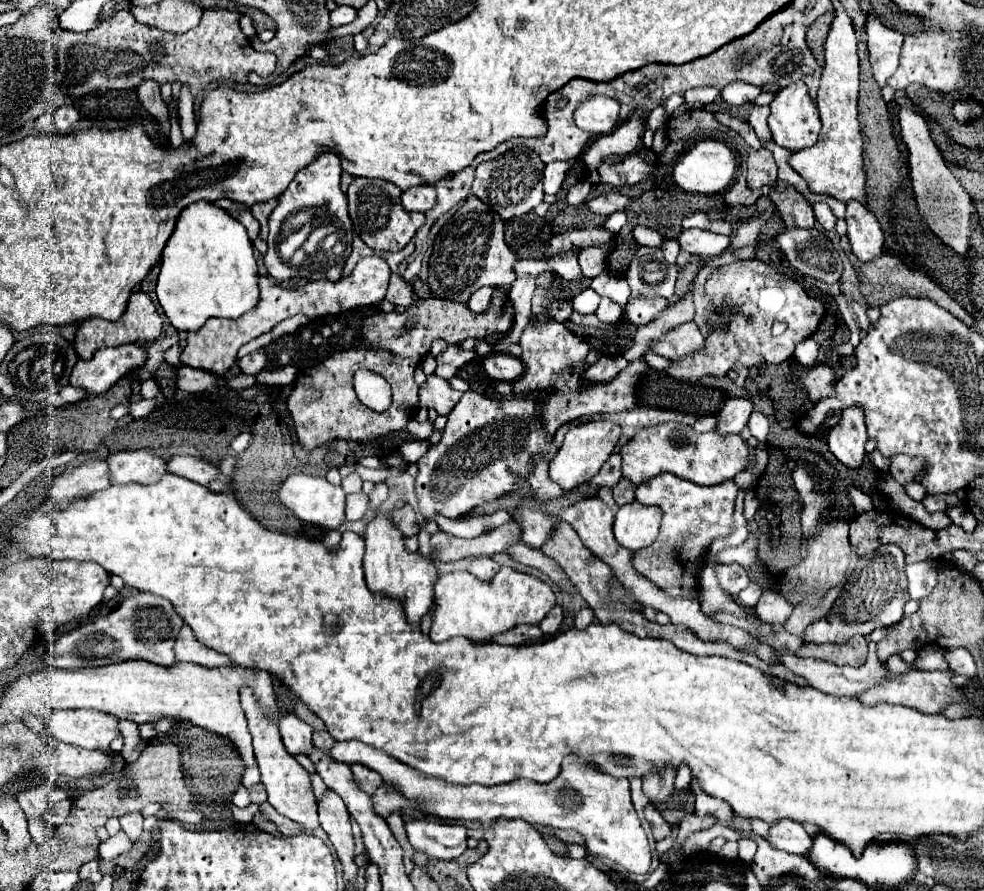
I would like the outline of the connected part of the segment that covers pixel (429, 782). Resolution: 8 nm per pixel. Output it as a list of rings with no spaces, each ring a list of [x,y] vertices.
[[[359,740],[337,742],[335,748],[327,752],[337,762],[343,764],[361,764],[397,788],[403,798],[415,800],[423,804],[427,814],[445,818],[445,820],[475,820],[475,822],[493,822],[499,818],[505,820],[525,820],[533,826],[543,824],[551,828],[573,828],[583,834],[583,844],[589,852],[609,858],[611,862],[623,866],[633,874],[647,874],[651,866],[651,846],[647,842],[647,834],[637,818],[637,812],[631,804],[629,780],[613,778],[609,774],[591,768],[589,764],[579,764],[575,754],[567,756],[563,762],[561,774],[547,784],[531,782],[531,780],[515,780],[511,784],[499,786],[459,786],[447,784],[445,780],[435,780],[435,776],[423,776],[423,772],[415,772],[415,768],[407,768],[387,752],[379,752]]]

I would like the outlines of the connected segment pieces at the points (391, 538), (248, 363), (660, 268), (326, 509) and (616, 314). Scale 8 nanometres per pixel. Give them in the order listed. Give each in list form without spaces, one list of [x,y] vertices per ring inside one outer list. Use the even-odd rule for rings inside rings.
[[[375,514],[375,518],[367,520],[365,526],[365,558],[363,558],[363,570],[367,586],[373,592],[385,592],[389,596],[397,596],[403,600],[405,614],[413,624],[421,622],[421,616],[429,610],[433,602],[433,584],[439,576],[437,562],[429,556],[423,556],[419,552],[409,552],[405,548],[405,536],[403,532],[393,524],[389,514]]]
[[[257,350],[255,354],[249,354],[249,356],[245,356],[245,358],[239,360],[239,370],[241,370],[243,374],[255,376],[255,374],[259,374],[259,372],[263,370],[265,362],[267,362],[265,350]]]
[[[639,246],[635,252],[627,282],[631,286],[631,298],[635,296],[659,296],[665,300],[671,300],[675,292],[675,280],[677,280],[677,266],[667,264],[663,258],[663,252],[659,248]]]
[[[293,474],[281,484],[279,500],[289,510],[293,510],[293,514],[303,522],[311,522],[329,530],[337,530],[345,522],[345,492],[341,486],[329,484],[325,478],[309,474]]]
[[[603,298],[597,312],[595,312],[595,316],[605,324],[615,324],[621,318],[621,314],[623,314],[623,308],[609,298]]]

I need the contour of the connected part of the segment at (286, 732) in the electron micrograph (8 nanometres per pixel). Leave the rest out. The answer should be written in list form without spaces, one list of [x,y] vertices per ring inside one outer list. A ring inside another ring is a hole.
[[[285,714],[279,720],[279,730],[281,730],[281,738],[283,744],[287,748],[287,752],[291,756],[299,756],[299,754],[313,754],[313,742],[311,742],[311,734],[313,730],[299,720],[295,714]]]

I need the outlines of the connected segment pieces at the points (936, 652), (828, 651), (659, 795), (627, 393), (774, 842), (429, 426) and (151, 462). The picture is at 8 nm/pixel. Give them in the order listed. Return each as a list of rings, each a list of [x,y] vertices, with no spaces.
[[[927,646],[919,650],[917,660],[911,664],[911,670],[947,670],[947,662],[943,658],[943,650],[939,646]]]
[[[863,636],[851,638],[847,644],[809,644],[805,642],[797,656],[801,658],[817,658],[831,664],[849,664],[863,666],[867,660],[867,640]]]
[[[665,768],[661,774],[647,774],[643,778],[643,792],[649,798],[651,804],[667,804],[673,796],[673,780],[675,772],[671,768]]]
[[[531,320],[525,328],[525,332],[521,334],[519,340],[523,354],[521,360],[525,364],[525,372],[523,376],[513,382],[513,392],[515,394],[525,394],[525,392],[539,392],[539,388],[527,388],[523,390],[521,386],[555,386],[549,390],[549,396],[543,400],[545,404],[545,428],[549,434],[555,434],[555,430],[567,422],[571,422],[573,418],[581,418],[587,414],[609,414],[609,412],[625,412],[625,410],[633,410],[635,408],[635,394],[637,394],[637,386],[639,386],[639,378],[643,372],[647,372],[647,364],[645,362],[631,362],[613,382],[609,384],[595,384],[595,386],[579,386],[579,378],[583,374],[583,360],[589,354],[589,346],[579,340],[577,336],[573,336],[565,324],[557,324],[557,322],[549,322],[545,326],[535,326],[535,322]]]
[[[781,820],[771,826],[769,838],[771,846],[791,852],[791,854],[805,854],[811,848],[811,836],[805,832],[805,828],[799,822]]]
[[[415,418],[409,422],[409,426],[407,426],[407,432],[411,434],[411,436],[417,436],[417,438],[421,438],[421,440],[427,440],[431,434],[433,434],[433,422],[431,420],[427,420],[427,422],[417,422]]]
[[[149,448],[113,452],[107,462],[111,484],[153,484],[167,472],[167,460]]]

